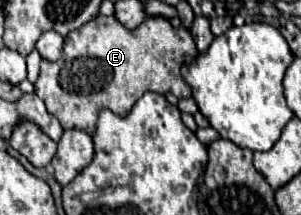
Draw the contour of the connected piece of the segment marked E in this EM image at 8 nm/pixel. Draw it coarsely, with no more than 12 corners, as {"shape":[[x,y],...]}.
{"shape":[[97,16],[41,62],[35,94],[95,132],[145,92],[191,98],[189,30]]}

